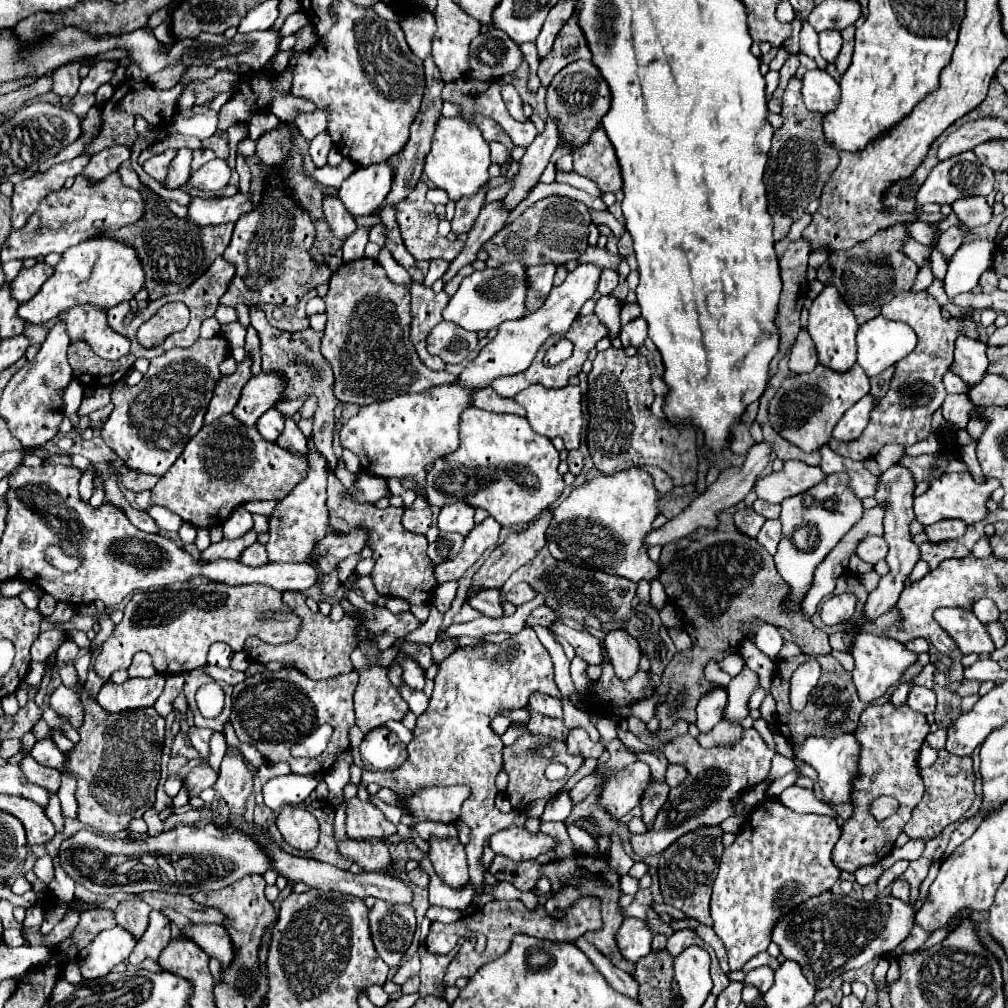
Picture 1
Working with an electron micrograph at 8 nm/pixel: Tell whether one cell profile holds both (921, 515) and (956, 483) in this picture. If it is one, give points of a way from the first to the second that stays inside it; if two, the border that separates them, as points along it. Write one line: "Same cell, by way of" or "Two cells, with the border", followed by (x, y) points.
Same cell, by way of (943, 506)

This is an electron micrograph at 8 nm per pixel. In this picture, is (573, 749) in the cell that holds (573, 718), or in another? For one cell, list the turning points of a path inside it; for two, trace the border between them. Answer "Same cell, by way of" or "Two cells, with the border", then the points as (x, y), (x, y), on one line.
Two cells, with the border (571, 730), (583, 729), (589, 735), (591, 741), (595, 741), (595, 743), (600, 741)

